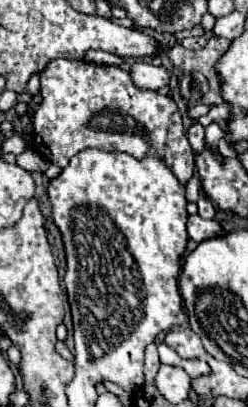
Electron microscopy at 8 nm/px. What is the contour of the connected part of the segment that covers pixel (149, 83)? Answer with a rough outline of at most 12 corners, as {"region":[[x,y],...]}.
{"region":[[134,63],[136,87],[158,91],[170,85],[166,67]]}

